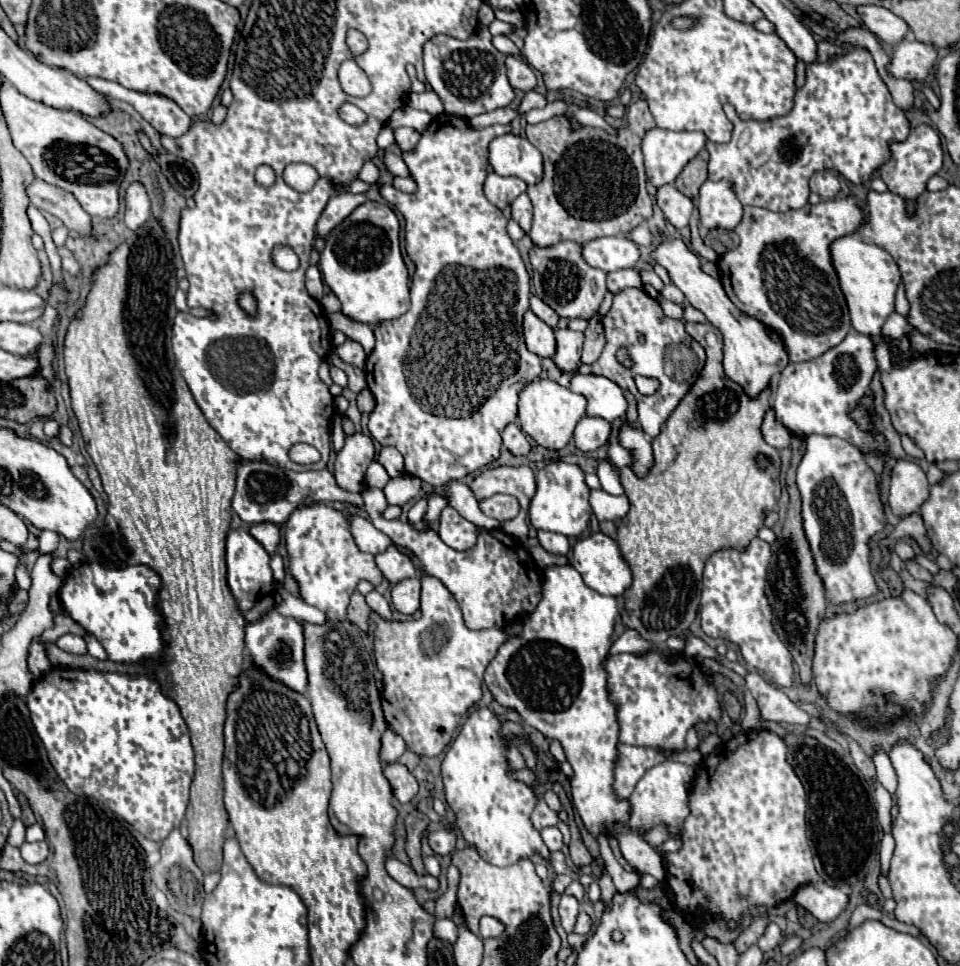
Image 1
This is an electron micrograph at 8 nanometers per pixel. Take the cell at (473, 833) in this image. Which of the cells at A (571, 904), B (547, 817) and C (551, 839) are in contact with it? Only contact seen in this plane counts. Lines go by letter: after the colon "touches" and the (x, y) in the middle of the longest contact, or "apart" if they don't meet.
A: apart
B: touches (530, 820)
C: touches (544, 842)

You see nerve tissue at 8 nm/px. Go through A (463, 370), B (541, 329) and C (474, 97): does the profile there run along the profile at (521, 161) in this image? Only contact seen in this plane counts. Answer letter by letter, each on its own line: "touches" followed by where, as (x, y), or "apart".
A: touches (492, 140)
B: apart
C: apart

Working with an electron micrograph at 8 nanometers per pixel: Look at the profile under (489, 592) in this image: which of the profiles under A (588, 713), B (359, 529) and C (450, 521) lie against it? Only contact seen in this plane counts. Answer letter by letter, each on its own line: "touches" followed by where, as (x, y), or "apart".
A: touches (540, 595)
B: touches (381, 531)
C: touches (454, 548)

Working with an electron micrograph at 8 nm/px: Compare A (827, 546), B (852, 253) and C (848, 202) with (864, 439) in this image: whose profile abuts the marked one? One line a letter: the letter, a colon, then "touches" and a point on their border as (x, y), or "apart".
A: touches (835, 436)
B: touches (861, 333)
C: touches (823, 353)

